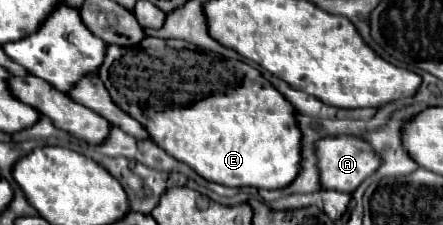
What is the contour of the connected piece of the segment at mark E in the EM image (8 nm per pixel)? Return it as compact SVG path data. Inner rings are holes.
M147 36L137 48L109 46L99 78L113 102L145 126L151 140L173 158L191 166L201 178L231 188L251 186L279 190L289 186L301 172L303 132L291 102L247 62L223 58L185 40Z

